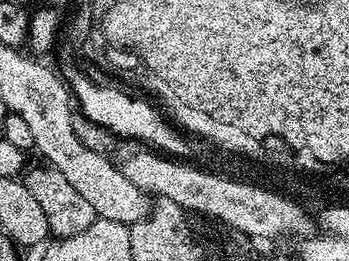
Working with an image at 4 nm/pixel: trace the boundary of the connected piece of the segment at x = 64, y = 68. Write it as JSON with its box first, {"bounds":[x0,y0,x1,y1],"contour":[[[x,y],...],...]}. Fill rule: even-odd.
{"bounds":[56,43,190,158],"contour":[[[59,43],[56,48],[58,52],[59,73],[68,85],[69,91],[78,105],[81,115],[90,118],[92,122],[109,128],[119,137],[138,138],[148,142],[151,147],[176,158],[186,158],[190,152],[190,144],[184,138],[181,131],[173,125],[150,104],[140,98],[130,96],[116,88],[96,84],[88,75],[84,74],[68,57],[70,48],[68,45]]]}

